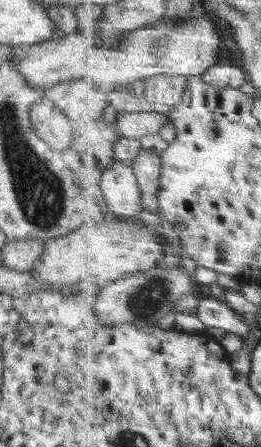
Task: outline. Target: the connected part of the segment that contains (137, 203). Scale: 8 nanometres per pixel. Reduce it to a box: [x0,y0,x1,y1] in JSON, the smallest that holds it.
[101,160,145,220]

